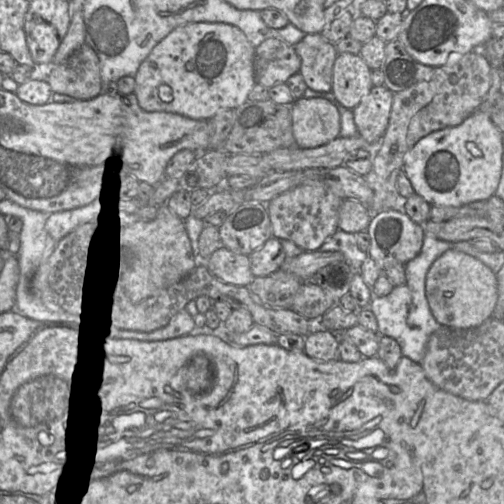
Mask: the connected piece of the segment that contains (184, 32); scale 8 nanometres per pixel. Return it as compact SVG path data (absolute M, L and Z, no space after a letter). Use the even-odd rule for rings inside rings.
M187 23L169 33L143 60L134 76L133 94L144 111L170 112L195 120L209 120L219 111L236 109L248 100L256 84L254 54L255 47L235 26L225 23Z

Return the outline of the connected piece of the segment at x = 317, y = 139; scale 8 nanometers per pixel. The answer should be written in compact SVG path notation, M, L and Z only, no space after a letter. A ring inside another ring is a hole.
M300 98L291 105L292 134L295 146L309 149L339 137L340 114L323 98Z

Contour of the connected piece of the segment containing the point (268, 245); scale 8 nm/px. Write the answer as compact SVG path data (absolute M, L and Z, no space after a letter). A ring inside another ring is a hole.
M271 237L264 245L249 255L251 272L255 277L272 274L286 261L286 253L279 239Z

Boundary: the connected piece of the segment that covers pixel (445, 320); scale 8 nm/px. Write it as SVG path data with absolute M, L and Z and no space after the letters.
M449 249L430 266L425 280L425 295L431 313L441 326L474 328L493 314L497 302L497 276L473 256Z

